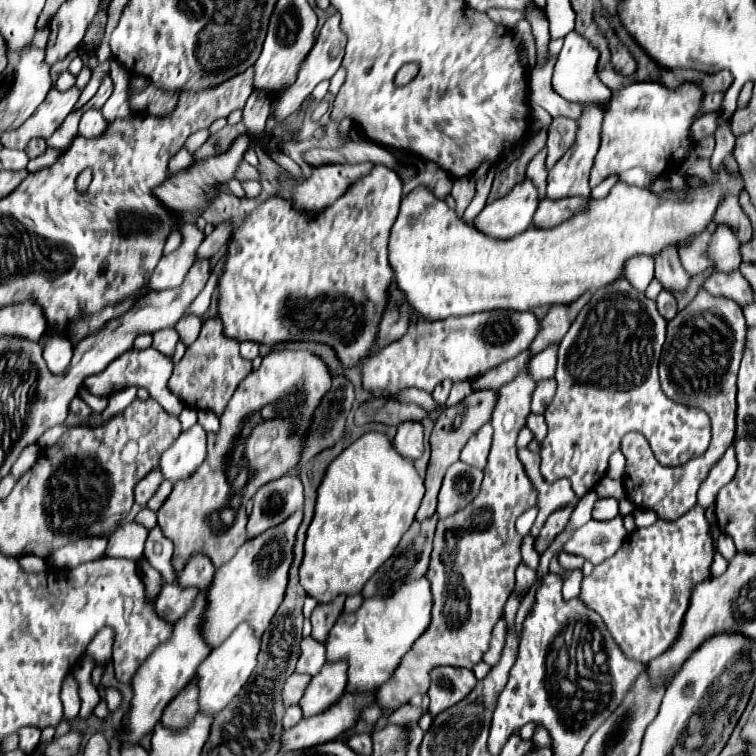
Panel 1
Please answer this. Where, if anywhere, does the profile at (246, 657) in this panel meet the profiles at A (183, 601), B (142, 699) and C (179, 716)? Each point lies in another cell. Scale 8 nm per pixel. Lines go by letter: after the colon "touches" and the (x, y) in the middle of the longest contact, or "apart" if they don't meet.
A: apart
B: touches (202, 661)
C: touches (198, 692)

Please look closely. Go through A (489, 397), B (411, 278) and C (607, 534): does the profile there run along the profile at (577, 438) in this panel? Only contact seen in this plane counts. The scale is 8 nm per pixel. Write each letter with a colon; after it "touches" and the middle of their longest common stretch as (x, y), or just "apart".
A: apart
B: touches (607, 284)
C: apart

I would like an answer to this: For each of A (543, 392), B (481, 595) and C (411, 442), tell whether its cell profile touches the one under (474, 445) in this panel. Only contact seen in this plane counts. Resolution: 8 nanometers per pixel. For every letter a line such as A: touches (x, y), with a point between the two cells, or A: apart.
A: apart
B: touches (490, 446)
C: apart

